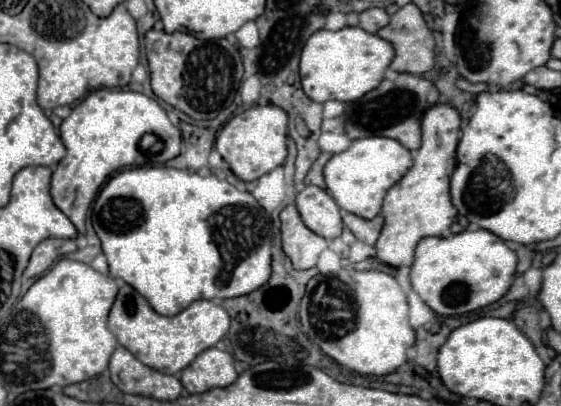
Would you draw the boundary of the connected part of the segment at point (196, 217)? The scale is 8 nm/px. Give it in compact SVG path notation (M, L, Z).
M166 166L122 170L98 194L92 224L108 258L110 276L122 278L138 290L162 316L174 316L200 298L226 300L250 294L266 284L272 272L270 216L250 192L242 192L214 174L200 176L198 172Z

